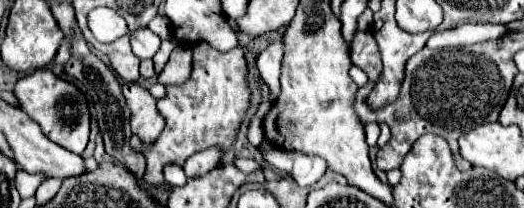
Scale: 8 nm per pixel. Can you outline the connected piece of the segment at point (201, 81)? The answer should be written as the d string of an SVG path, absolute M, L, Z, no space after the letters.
M205 43L193 47L193 71L189 81L183 85L169 85L167 95L157 101L157 111L165 119L165 129L161 131L159 139L151 147L145 147L135 134L131 137L132 149L147 159L147 171L143 177L145 185L163 187L163 167L183 167L193 153L205 151L209 147L219 147L225 153L237 139L241 121L251 105L249 99L247 61L241 47L235 47L227 53L221 53Z

